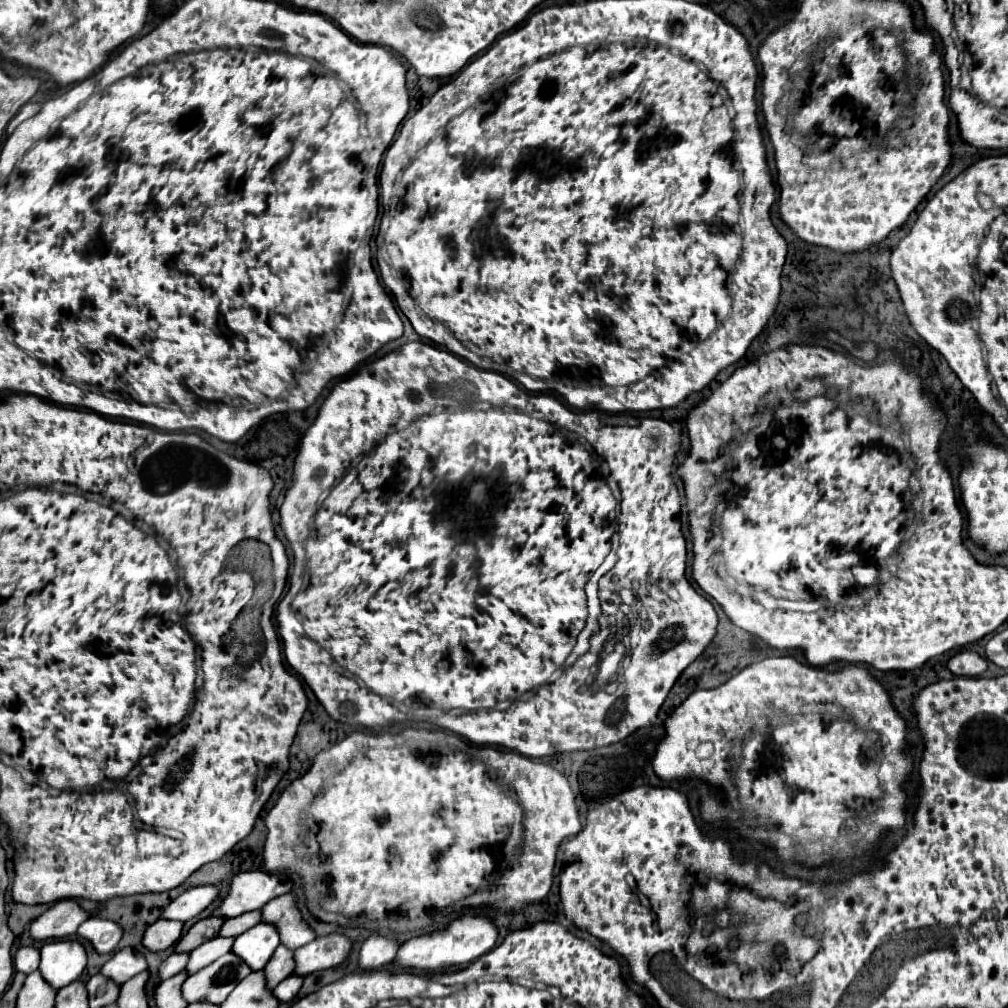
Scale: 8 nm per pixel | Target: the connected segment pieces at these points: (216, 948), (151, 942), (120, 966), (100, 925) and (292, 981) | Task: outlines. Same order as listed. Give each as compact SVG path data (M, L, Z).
M212 938L212 942L204 942L196 950L192 950L190 962L186 966L188 974L194 974L194 972L202 970L204 966L208 966L210 962L214 962L222 954L230 952L232 944L234 944L234 938Z
M160 918L158 922L148 926L142 944L144 944L144 948L154 950L154 952L166 950L166 948L170 948L172 944L176 944L180 940L182 928L184 928L184 922Z
M122 948L118 950L104 966L102 966L102 974L116 980L116 982L126 982L132 976L136 976L138 972L146 970L148 962L144 958L144 954L136 948Z
M88 918L76 932L80 938L88 940L96 952L106 954L112 952L116 948L116 944L120 942L124 930L118 922L108 920L108 918Z
M290 974L282 984L278 984L274 988L274 996L280 1000L280 1002L288 1002L288 1000L294 1000L298 990L302 988L302 982L304 982L304 976L298 976L298 974Z

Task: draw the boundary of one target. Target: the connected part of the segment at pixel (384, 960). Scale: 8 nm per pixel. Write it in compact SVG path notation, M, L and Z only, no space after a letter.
M372 934L360 948L360 968L380 968L396 958L400 942L392 936Z

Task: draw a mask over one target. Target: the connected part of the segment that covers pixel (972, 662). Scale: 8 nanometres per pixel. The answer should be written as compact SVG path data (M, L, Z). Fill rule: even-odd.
M958 652L950 658L948 668L954 676L982 676L988 668L988 662L976 652Z

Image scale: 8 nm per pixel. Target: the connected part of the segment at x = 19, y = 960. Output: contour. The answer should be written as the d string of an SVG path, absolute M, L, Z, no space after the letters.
M24 946L14 956L14 968L18 972L30 974L40 966L40 950L36 946Z

